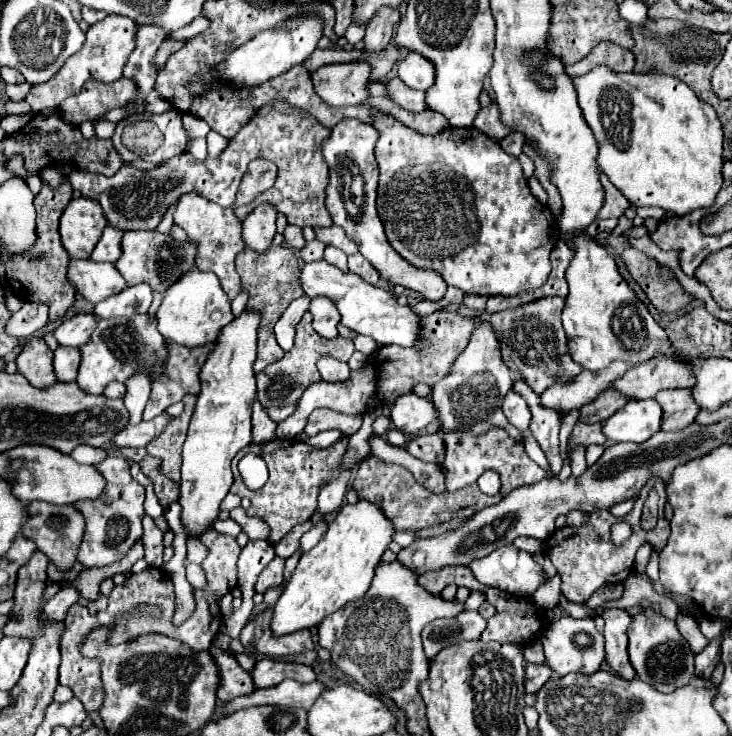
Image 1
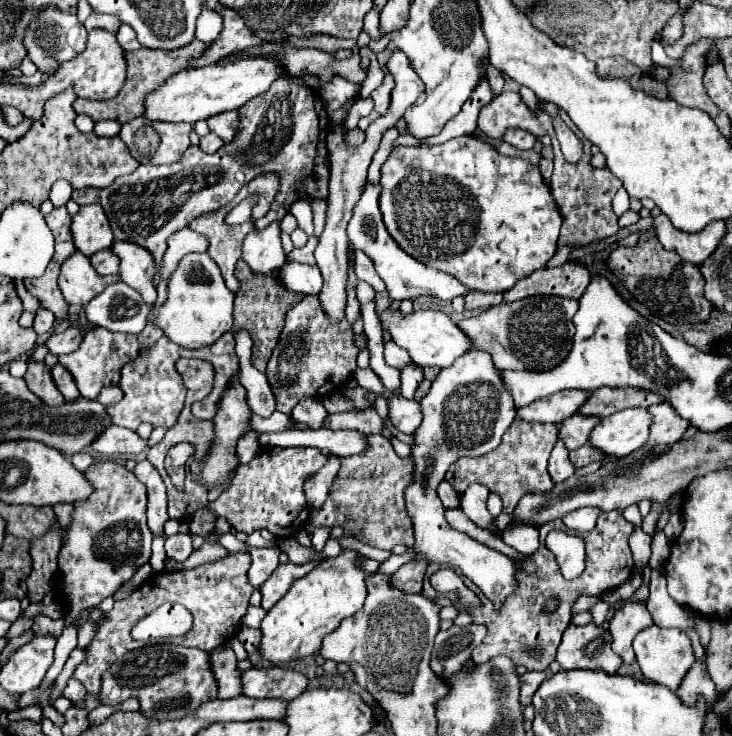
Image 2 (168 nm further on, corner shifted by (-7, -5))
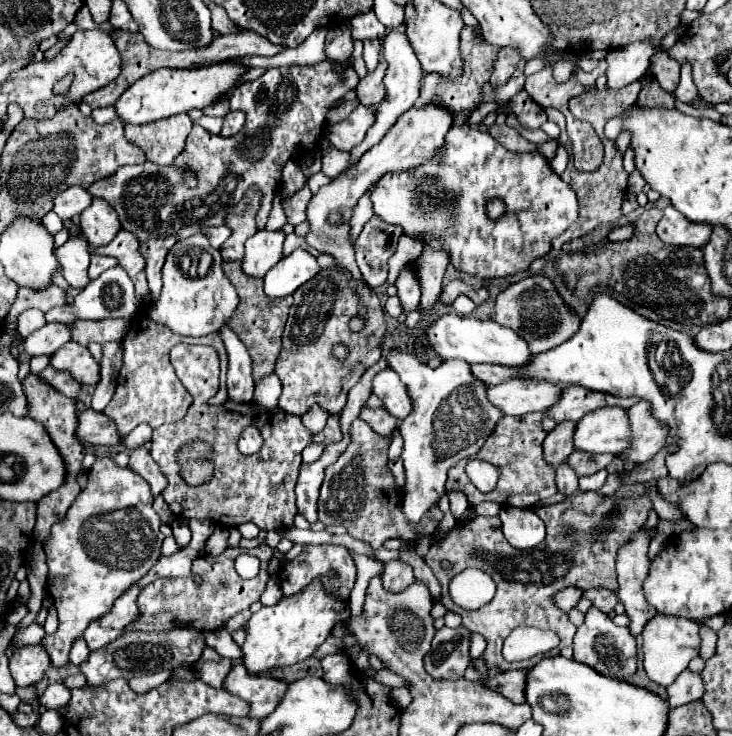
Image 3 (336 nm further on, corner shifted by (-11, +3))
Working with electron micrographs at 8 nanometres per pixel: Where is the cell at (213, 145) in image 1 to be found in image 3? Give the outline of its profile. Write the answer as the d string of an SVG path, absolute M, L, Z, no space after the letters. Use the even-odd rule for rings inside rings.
M203 115L199 121L195 121L197 125L201 125L203 129L207 129L209 133L219 133L221 131L221 117L207 117L207 115Z

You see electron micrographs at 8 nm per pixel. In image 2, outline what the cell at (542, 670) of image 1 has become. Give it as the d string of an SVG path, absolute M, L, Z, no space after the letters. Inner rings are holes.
M527 671L525 675L521 675L521 695L519 701L523 707L531 705L531 697L537 691L537 687L541 685L541 681L547 677L547 673L541 671Z

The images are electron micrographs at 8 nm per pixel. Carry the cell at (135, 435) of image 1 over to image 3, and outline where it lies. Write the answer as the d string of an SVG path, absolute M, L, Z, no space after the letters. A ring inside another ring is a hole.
M85 409L83 413L79 413L77 435L89 445L105 445L105 447L123 445L123 437L115 429L115 423L109 417L105 417L105 413L97 413L93 409Z

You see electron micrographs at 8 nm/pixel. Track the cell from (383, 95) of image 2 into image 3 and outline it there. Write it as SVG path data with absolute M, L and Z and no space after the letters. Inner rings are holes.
M381 57L377 69L373 73L367 73L365 79L359 81L357 85L357 97L363 103L381 103L385 97L385 89L383 89L383 77L387 71L387 61Z

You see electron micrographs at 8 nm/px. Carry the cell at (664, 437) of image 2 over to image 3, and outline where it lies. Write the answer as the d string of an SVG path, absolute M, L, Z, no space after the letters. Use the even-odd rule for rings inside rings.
M639 401L627 413L633 429L633 443L627 453L619 457L629 459L633 463L645 463L667 445L669 425L655 419L655 415L651 413L651 403L647 401Z

